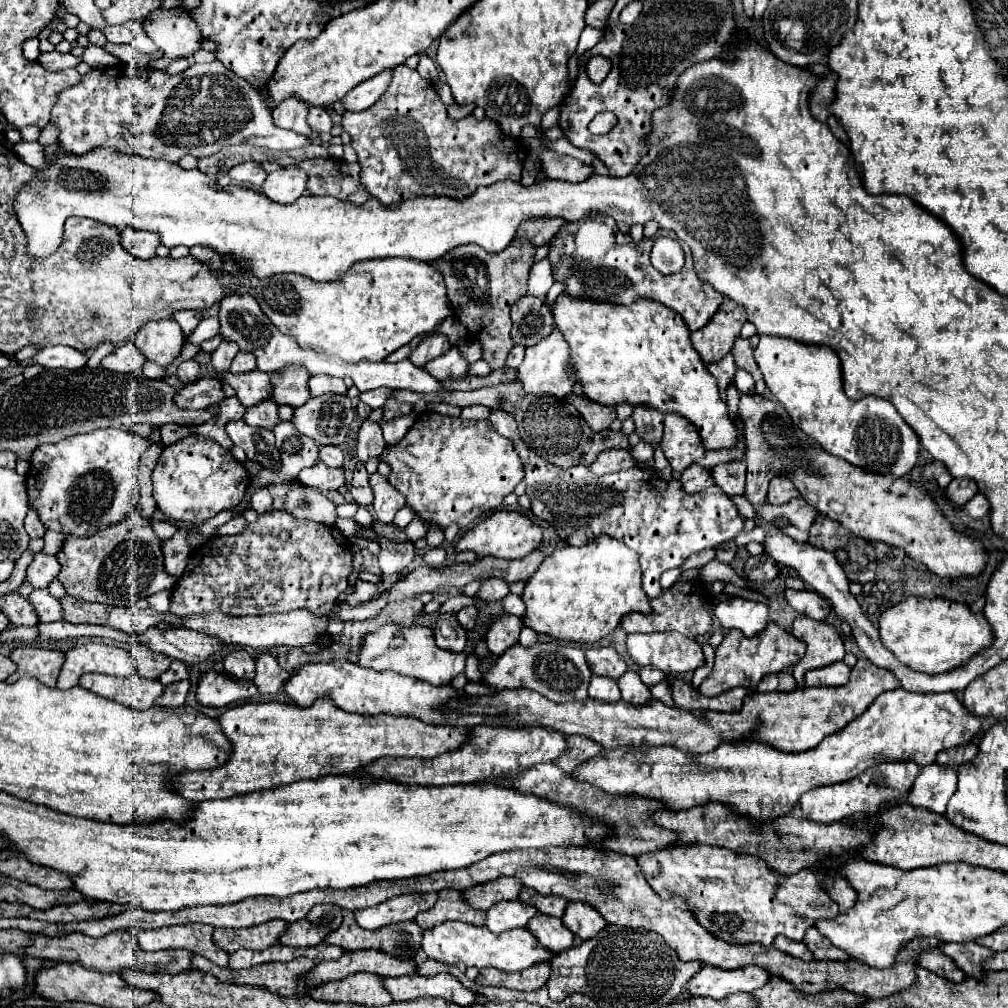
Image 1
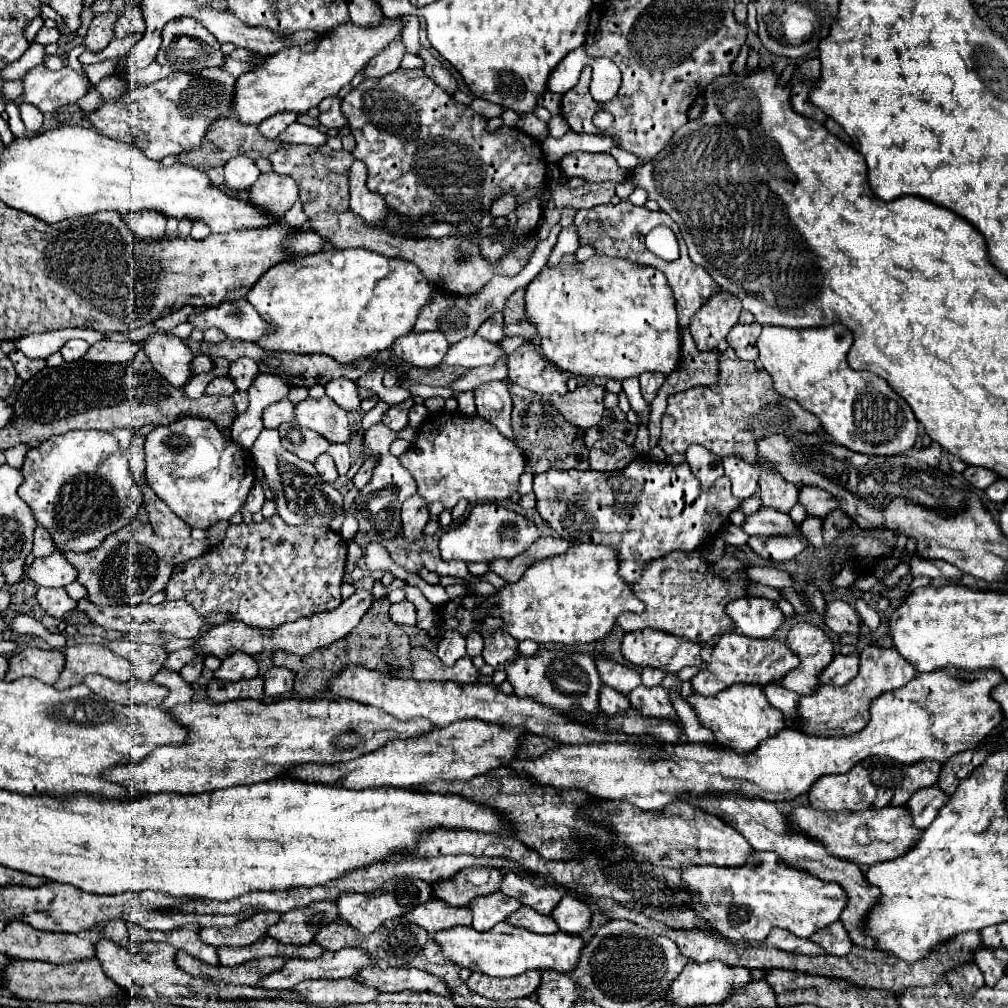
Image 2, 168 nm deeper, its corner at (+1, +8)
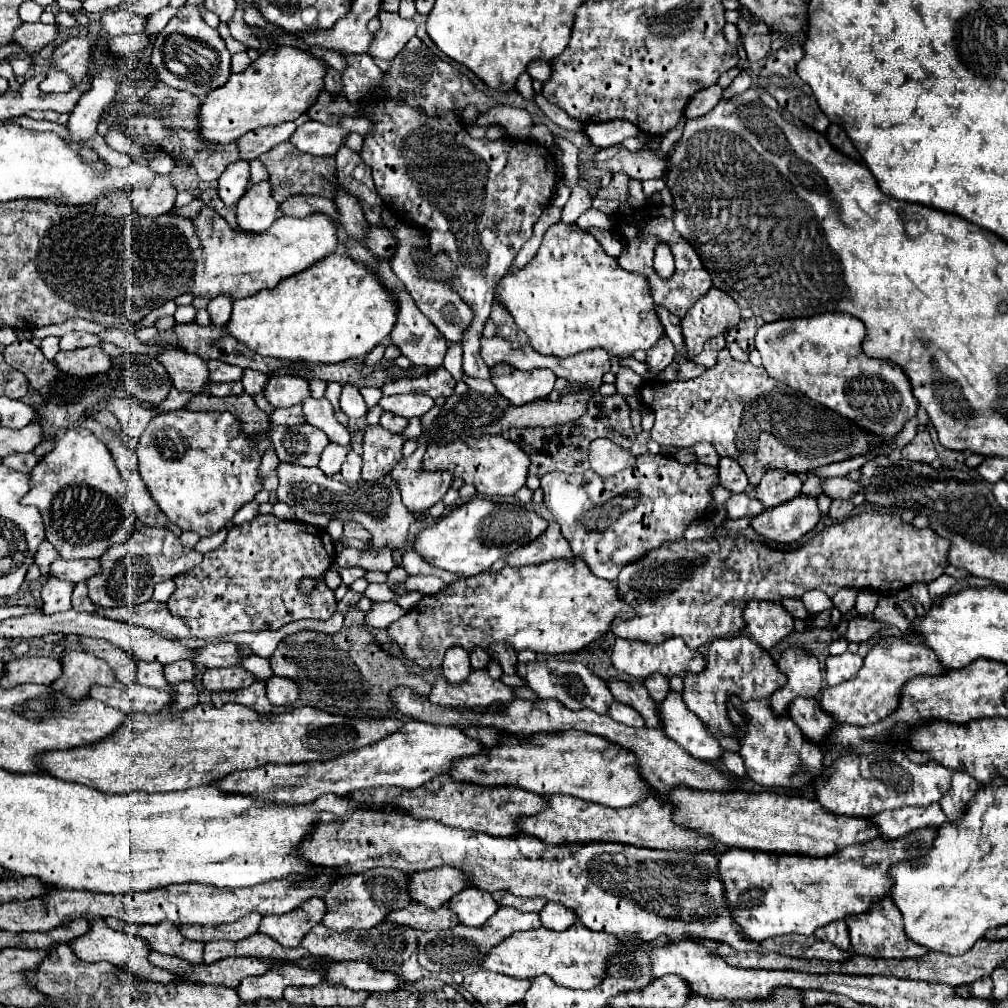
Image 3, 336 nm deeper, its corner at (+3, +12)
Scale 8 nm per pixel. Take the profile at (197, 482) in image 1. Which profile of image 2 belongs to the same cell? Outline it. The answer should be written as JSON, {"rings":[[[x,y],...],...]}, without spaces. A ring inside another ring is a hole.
{"rings":[[[178,419],[170,425],[160,425],[146,437],[146,479],[154,493],[190,527],[208,529],[220,519],[230,519],[244,503],[254,485],[254,461],[250,451],[236,447],[232,439],[220,435],[218,427],[208,419]]]}

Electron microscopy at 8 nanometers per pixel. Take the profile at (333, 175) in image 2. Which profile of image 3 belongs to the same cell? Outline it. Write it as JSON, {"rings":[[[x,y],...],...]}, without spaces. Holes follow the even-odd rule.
{"rings":[[[286,141],[270,149],[266,155],[260,155],[260,161],[270,175],[270,185],[274,191],[274,199],[278,203],[298,193],[322,195],[332,199],[332,183],[336,173],[336,161],[332,157],[310,157],[306,153],[300,153],[290,141]]]}

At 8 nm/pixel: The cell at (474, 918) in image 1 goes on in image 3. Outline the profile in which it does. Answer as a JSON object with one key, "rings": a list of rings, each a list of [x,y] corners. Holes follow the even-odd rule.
{"rings":[[[410,903],[404,909],[390,911],[384,921],[394,923],[394,925],[406,925],[416,931],[448,929],[448,927],[456,927],[460,923],[458,917],[452,911],[448,911],[448,907],[426,909],[420,903]]]}

